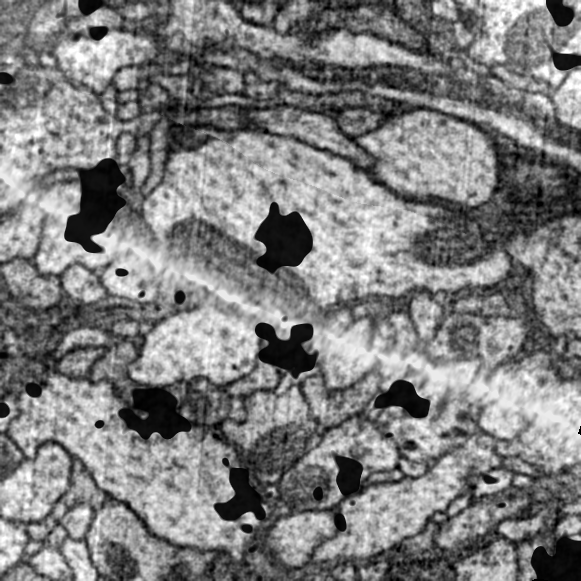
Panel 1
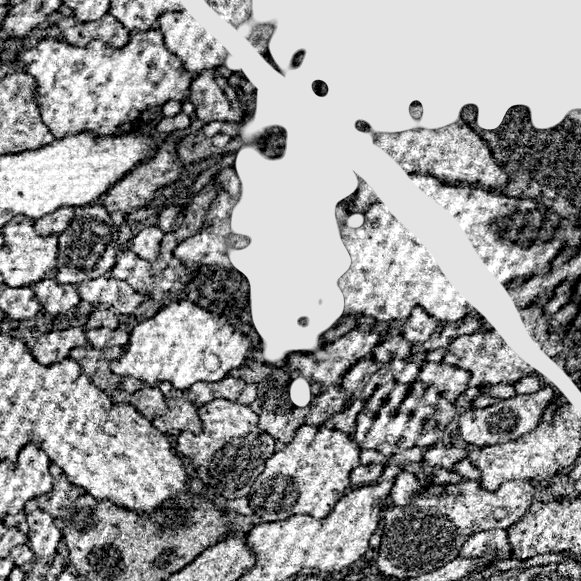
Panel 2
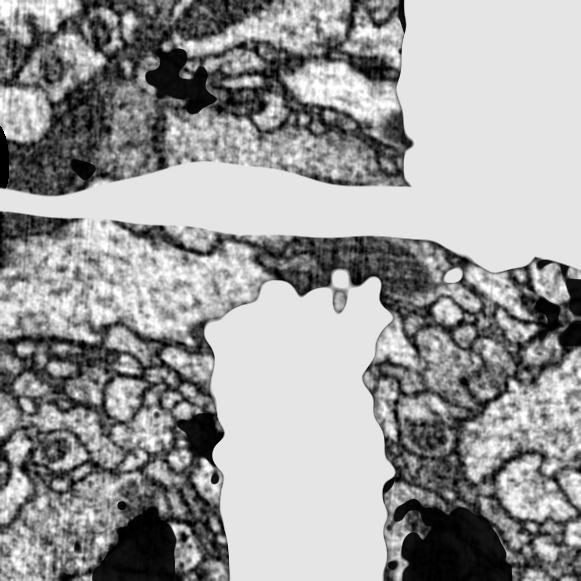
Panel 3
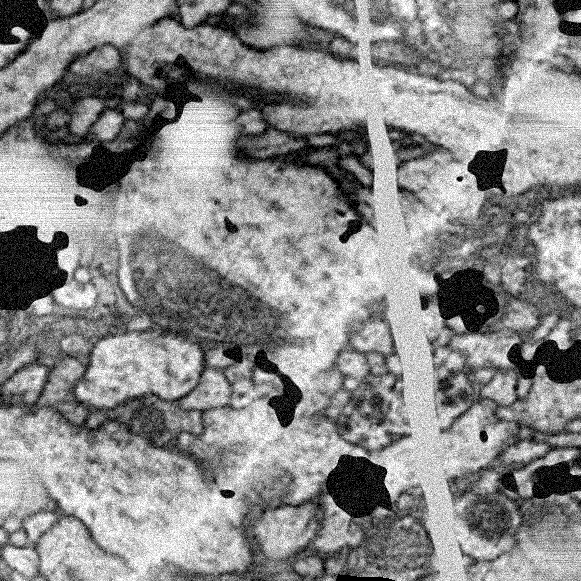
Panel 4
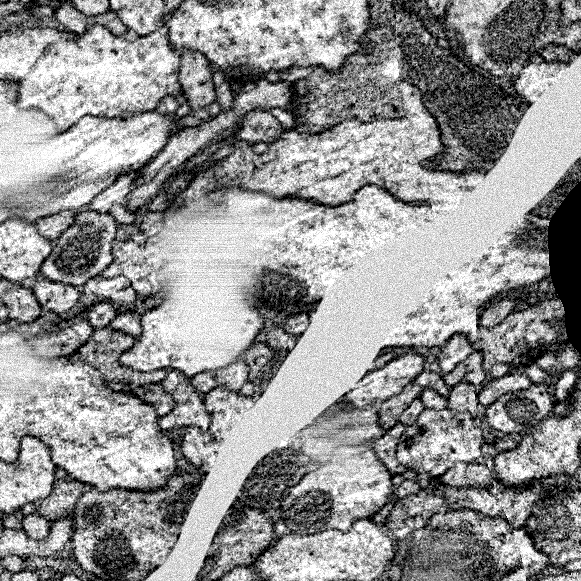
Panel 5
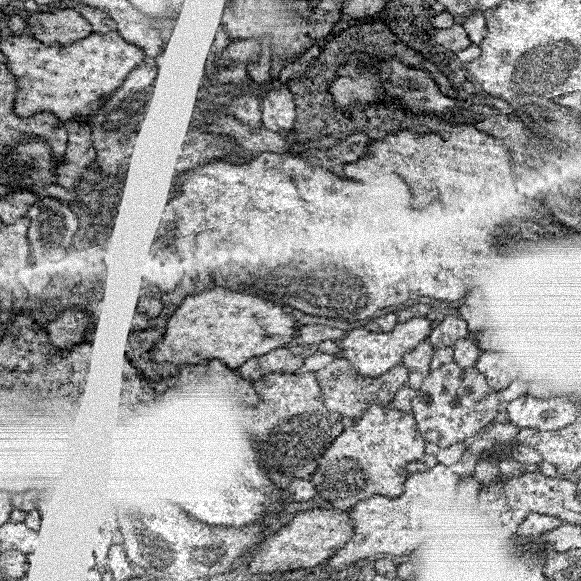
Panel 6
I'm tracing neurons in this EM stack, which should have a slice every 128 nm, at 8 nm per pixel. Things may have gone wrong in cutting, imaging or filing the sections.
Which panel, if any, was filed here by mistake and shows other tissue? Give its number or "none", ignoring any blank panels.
none

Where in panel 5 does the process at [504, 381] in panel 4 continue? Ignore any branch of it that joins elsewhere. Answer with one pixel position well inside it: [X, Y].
[515, 412]

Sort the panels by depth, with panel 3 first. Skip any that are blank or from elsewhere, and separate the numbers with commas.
3, 5, 2, 6, 1, 4

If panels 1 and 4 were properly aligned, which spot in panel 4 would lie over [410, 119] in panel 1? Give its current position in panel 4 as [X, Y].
[438, 150]

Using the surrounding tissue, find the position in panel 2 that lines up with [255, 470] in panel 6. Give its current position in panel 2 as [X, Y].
[196, 487]

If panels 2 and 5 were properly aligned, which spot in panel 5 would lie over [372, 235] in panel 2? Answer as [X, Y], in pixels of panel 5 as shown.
[357, 219]

